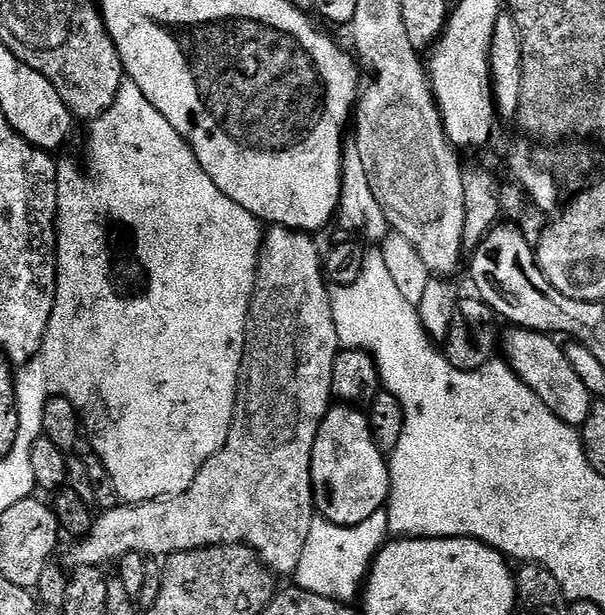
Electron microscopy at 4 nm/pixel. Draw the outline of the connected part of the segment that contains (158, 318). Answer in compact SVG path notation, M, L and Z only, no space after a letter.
M124 79L121 90L117 90L117 98L113 102L113 106L109 110L105 110L105 114L101 114L96 120L90 121L88 128L91 129L87 132L87 168L95 177L90 180L89 177L83 176L82 170L71 160L62 161L59 164L59 173L57 174L59 214L55 218L55 305L53 306L53 314L49 318L49 326L45 330L43 341L39 346L39 352L22 365L21 371L18 373L17 403L20 411L35 410L35 412L39 412L42 411L43 403L50 400L51 397L66 396L67 400L73 402L73 406L78 410L82 431L85 433L86 439L87 436L91 439L91 452L104 464L120 501L140 504L146 500L156 500L162 496L168 498L179 496L191 485L193 478L197 478L201 466L205 466L205 462L209 462L209 458L213 458L213 454L217 454L221 450L221 446L227 444L235 413L235 395L239 389L239 371L245 350L246 320L251 297L255 295L259 270L259 247L263 245L264 229L261 227L260 221L256 220L253 214L249 214L249 210L237 206L237 202L233 202L233 198L229 198L225 194L221 194L221 190L217 190L213 178L209 178L209 174L205 174L205 170L197 162L193 150L185 142L185 138L181 138L181 134L177 134L177 130L173 130L173 126L169 126L169 118L165 118L165 114L161 114L161 110L157 110L157 106L153 106L149 102L149 98L145 98L145 94L141 94L141 86L137 86L137 82Z

